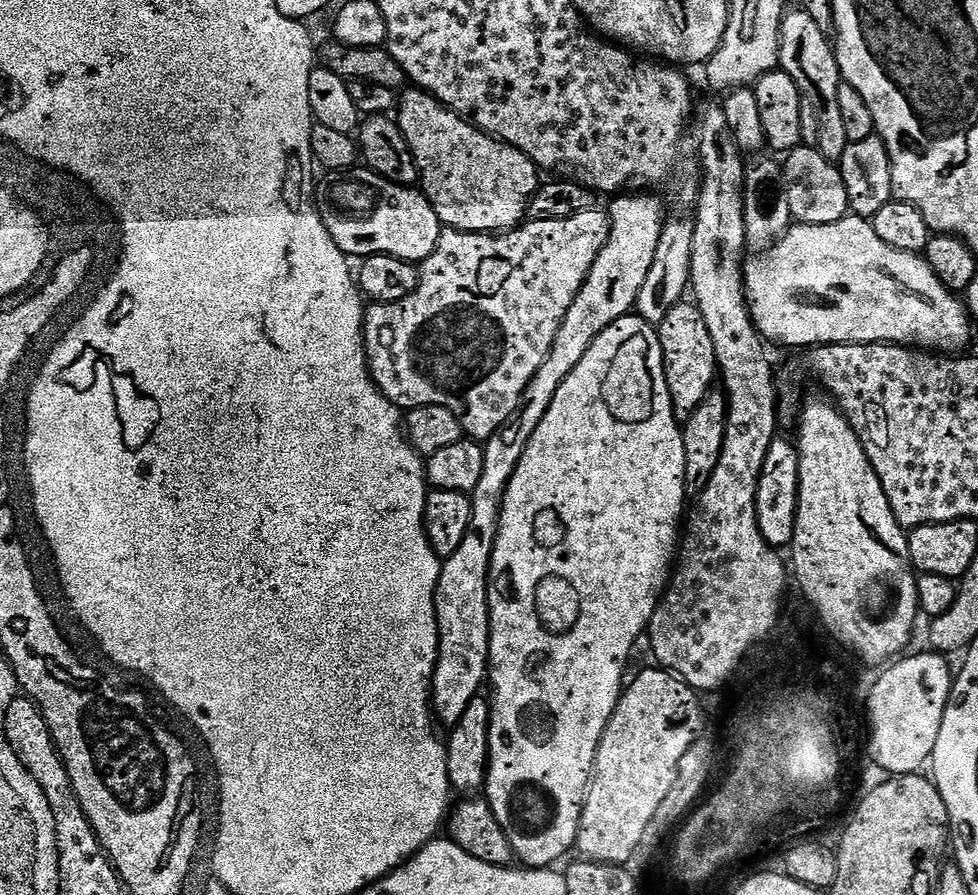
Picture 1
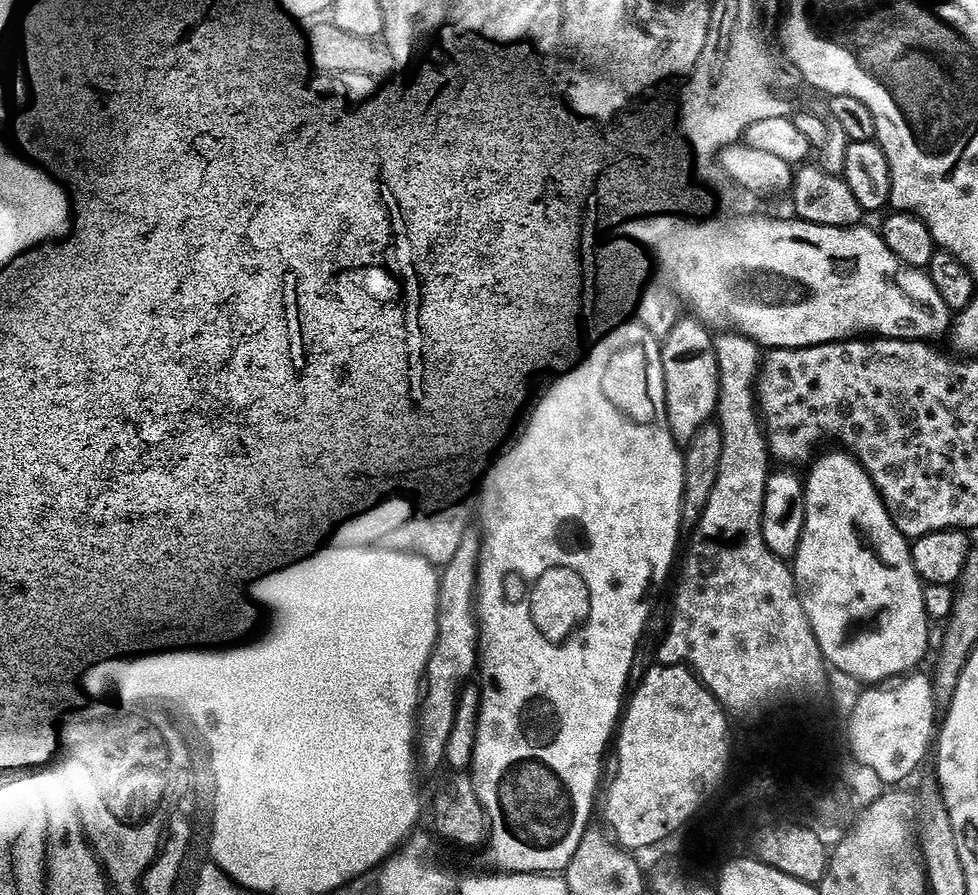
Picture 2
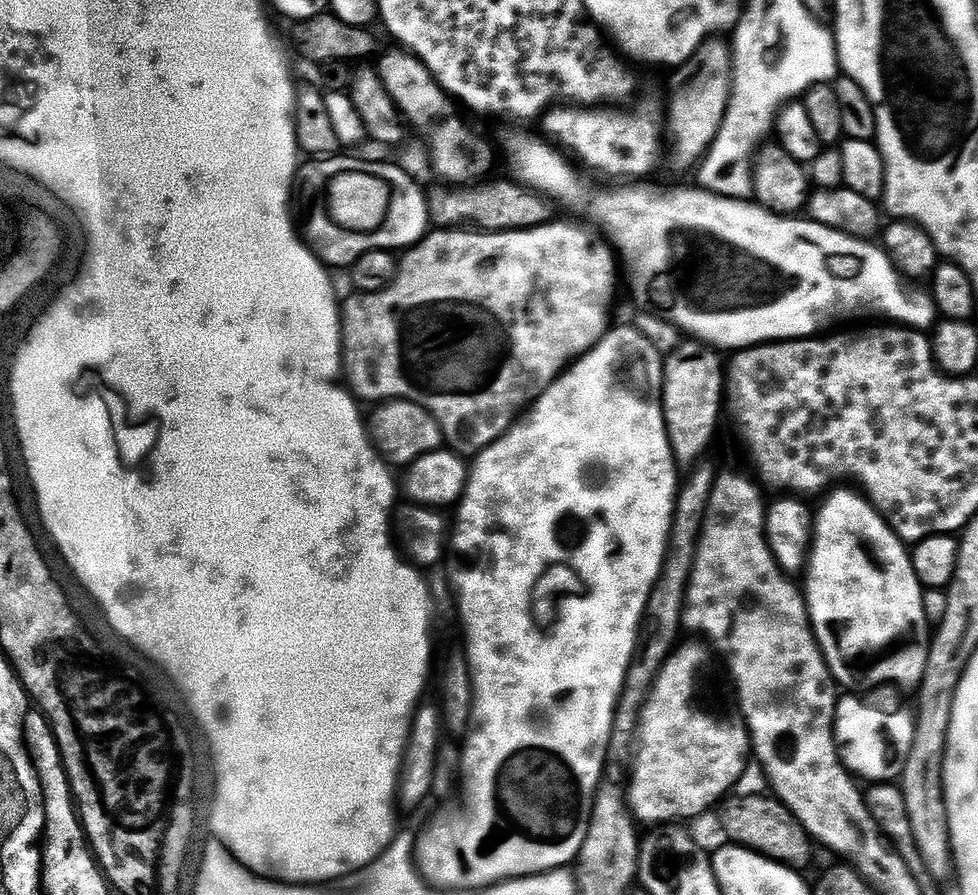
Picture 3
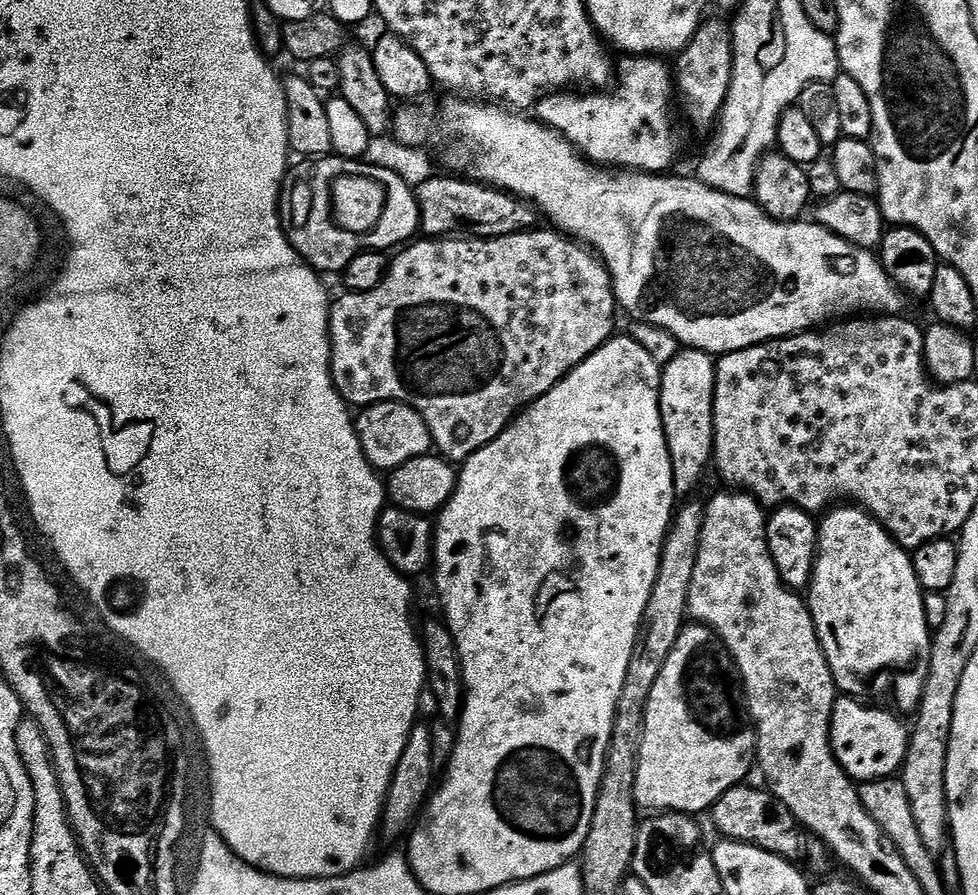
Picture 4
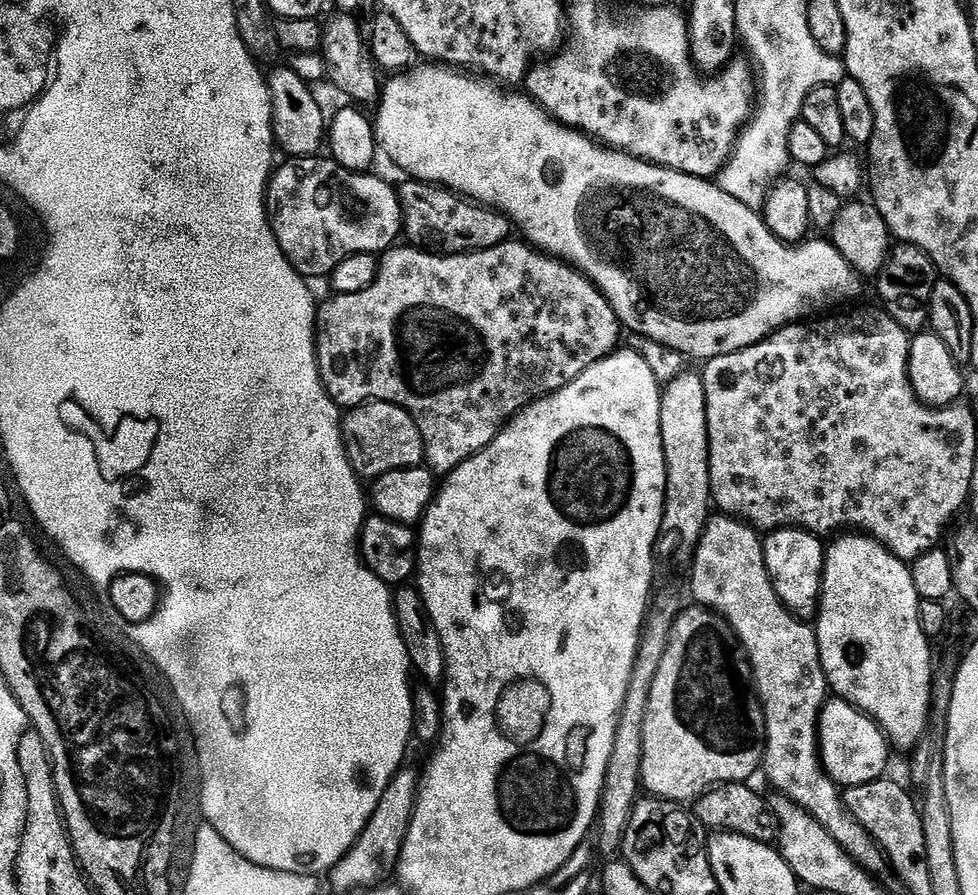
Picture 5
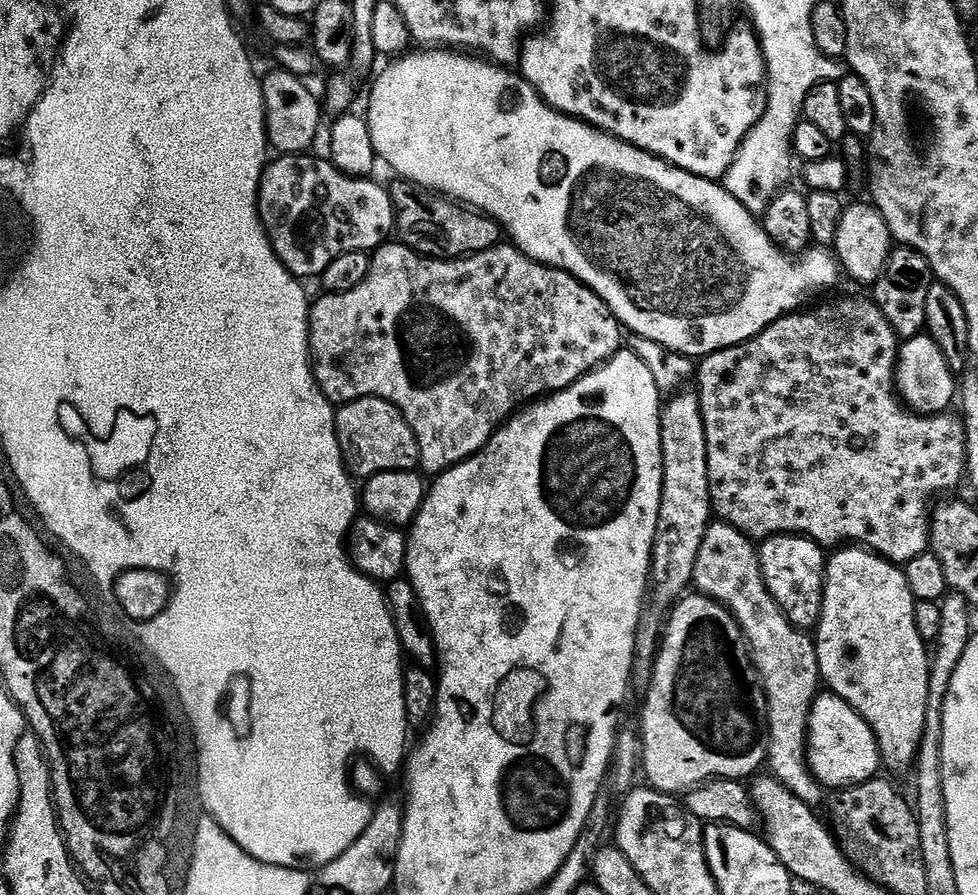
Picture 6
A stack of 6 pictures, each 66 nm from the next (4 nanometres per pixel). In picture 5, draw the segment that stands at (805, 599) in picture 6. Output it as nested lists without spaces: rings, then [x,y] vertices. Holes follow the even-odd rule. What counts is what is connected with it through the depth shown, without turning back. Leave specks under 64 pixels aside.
[[[777,528],[769,531],[763,537],[764,554],[768,562],[768,576],[772,579],[774,590],[780,595],[780,600],[791,608],[793,613],[805,614],[817,607],[822,587],[822,569],[824,567],[825,545],[820,545],[821,537],[814,532],[806,532],[803,528]]]

